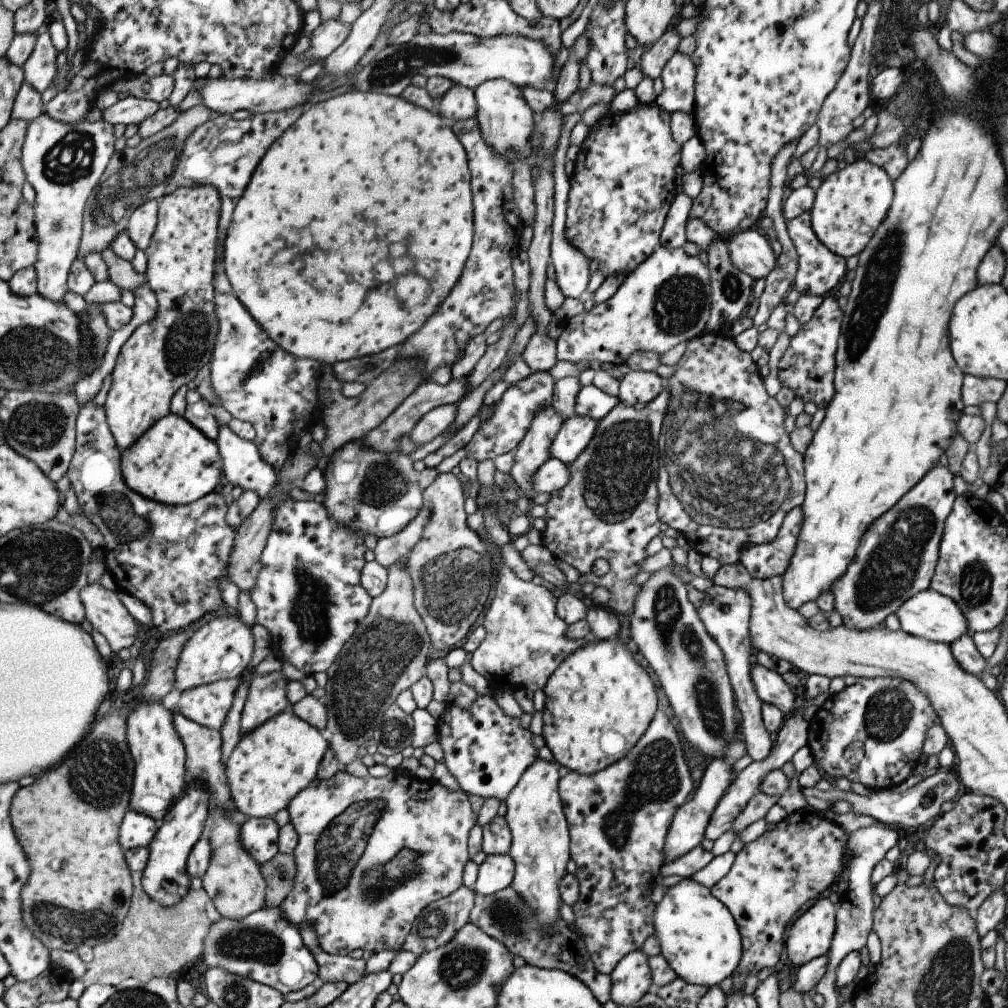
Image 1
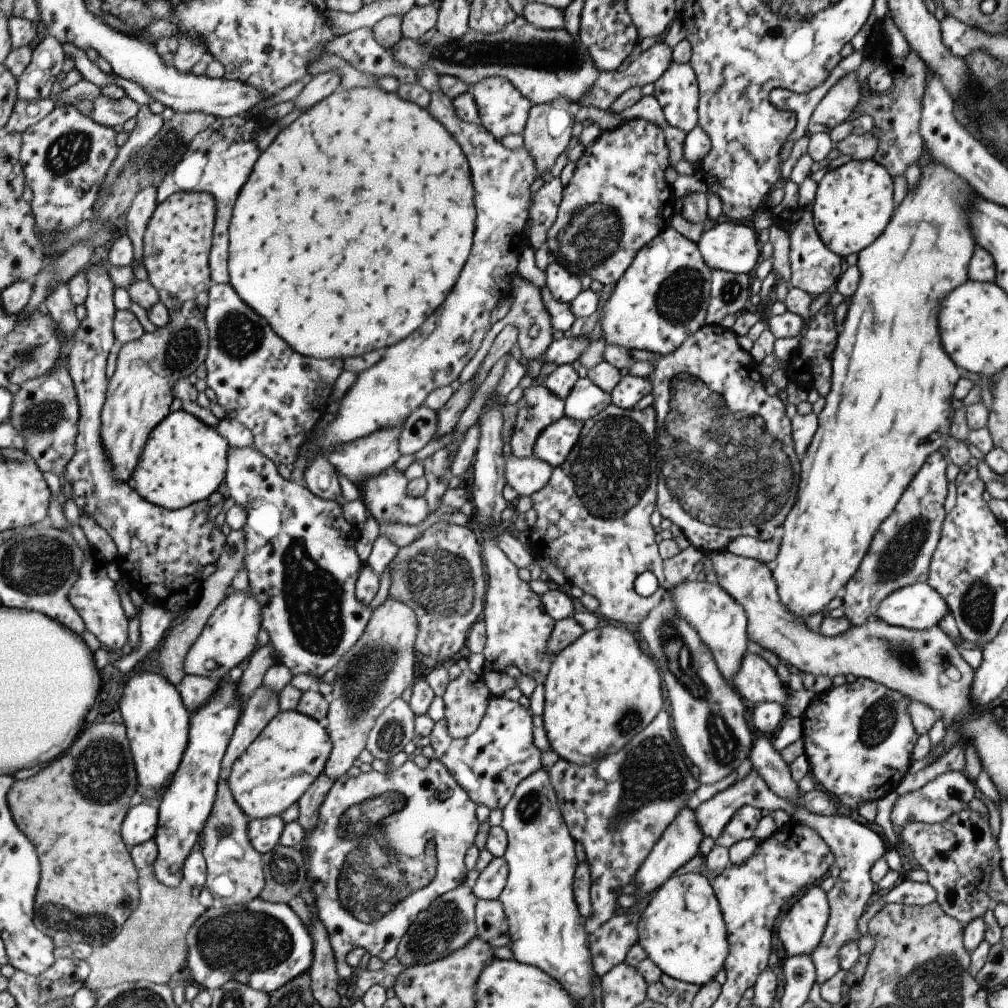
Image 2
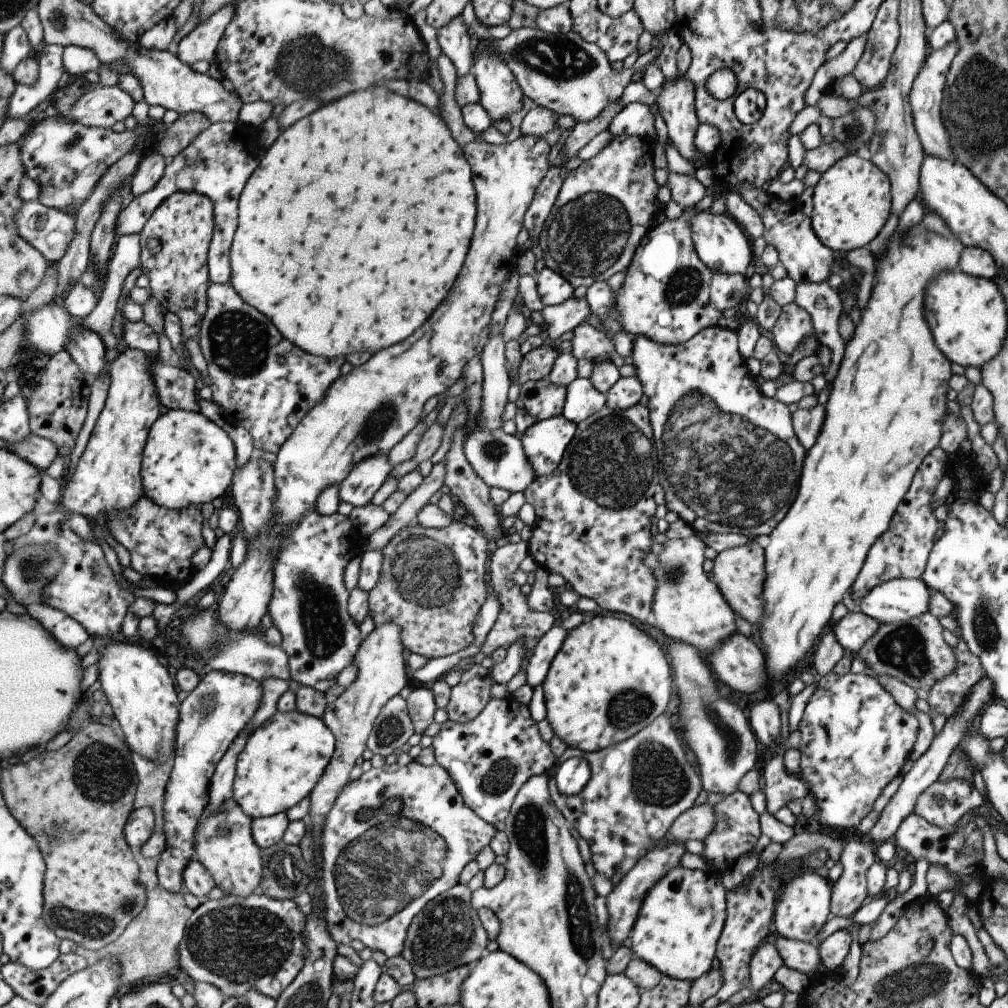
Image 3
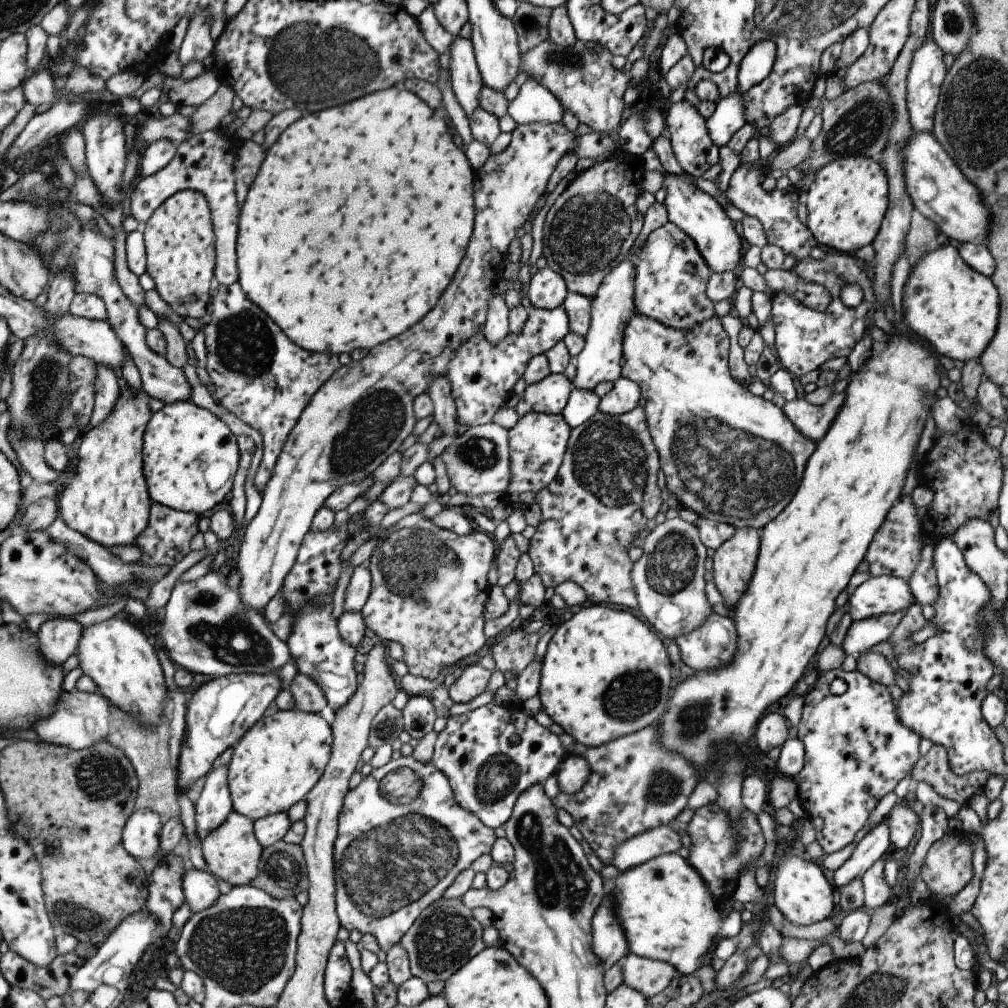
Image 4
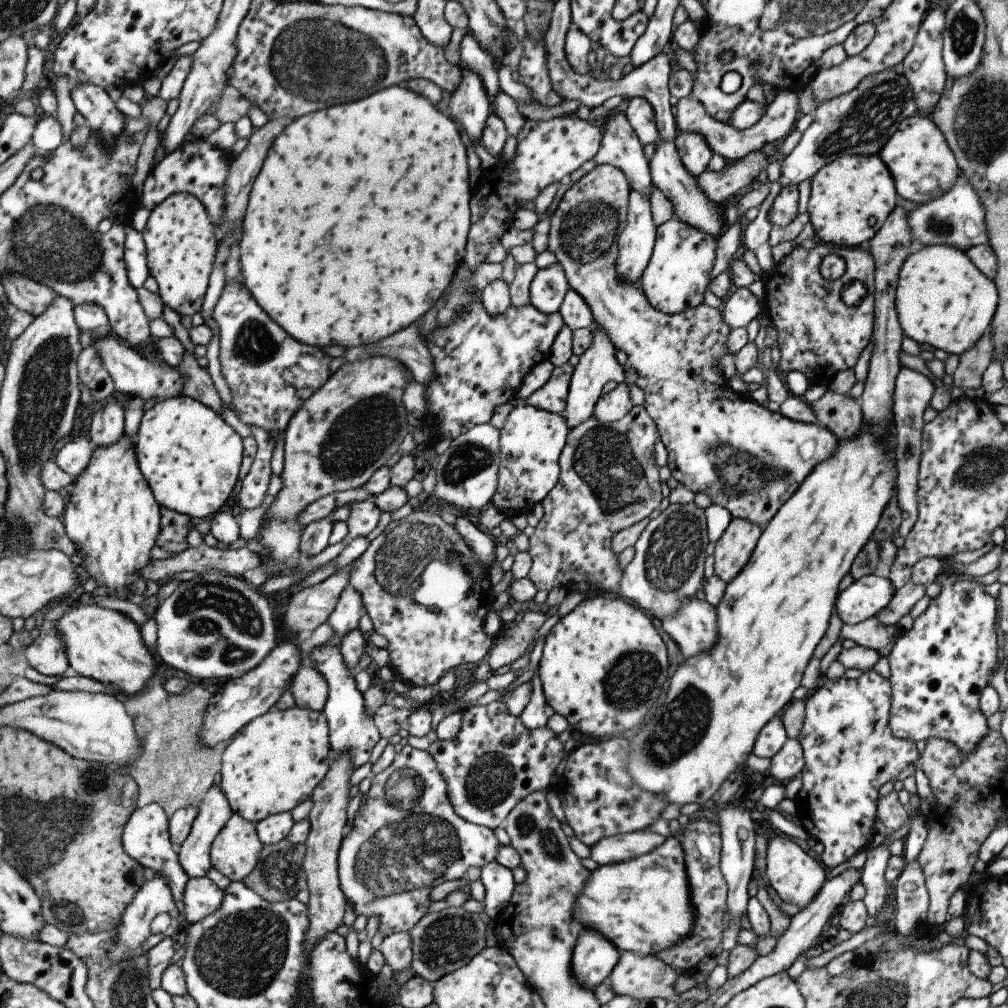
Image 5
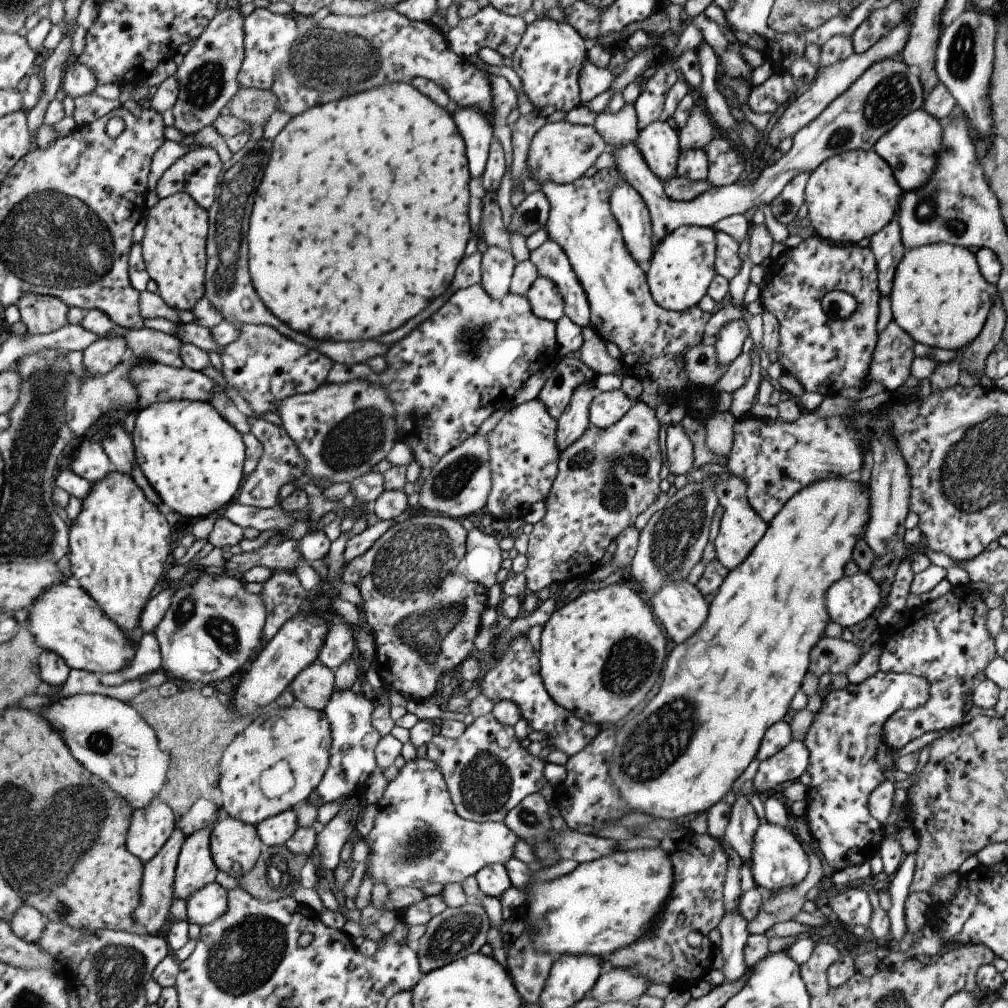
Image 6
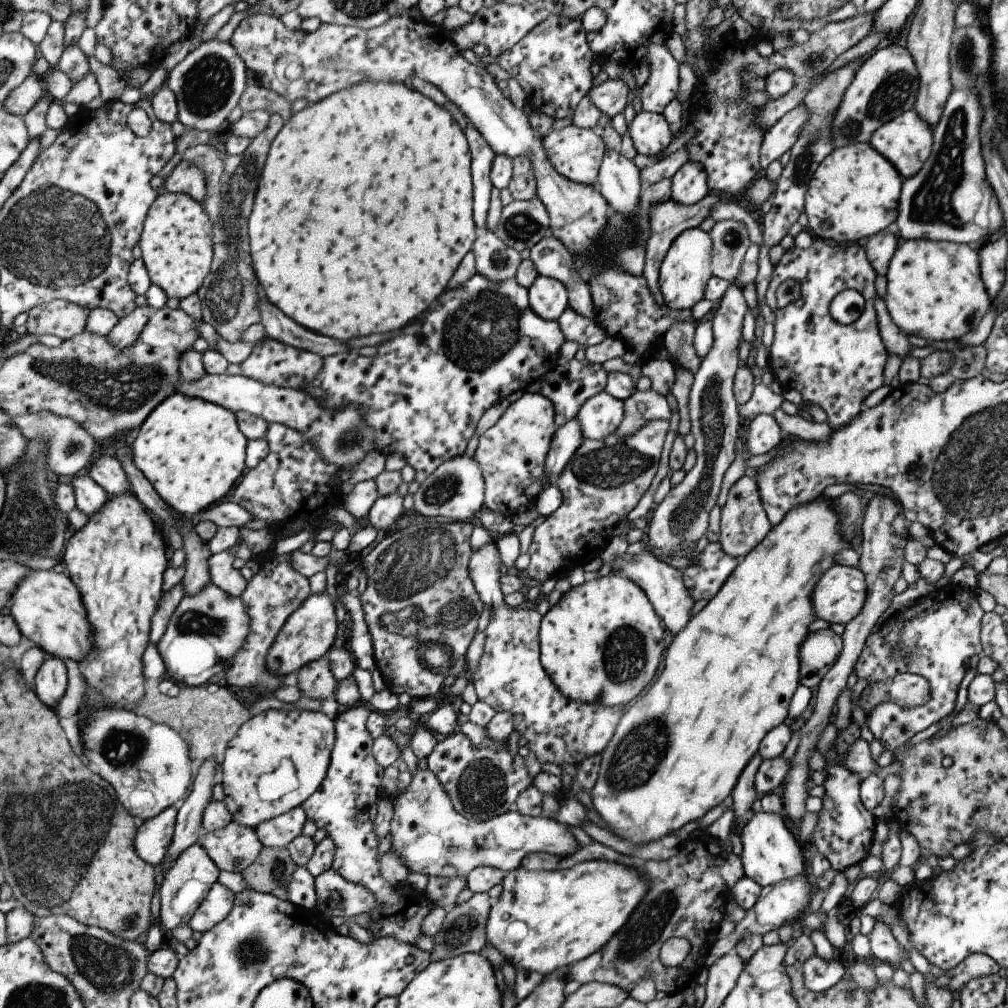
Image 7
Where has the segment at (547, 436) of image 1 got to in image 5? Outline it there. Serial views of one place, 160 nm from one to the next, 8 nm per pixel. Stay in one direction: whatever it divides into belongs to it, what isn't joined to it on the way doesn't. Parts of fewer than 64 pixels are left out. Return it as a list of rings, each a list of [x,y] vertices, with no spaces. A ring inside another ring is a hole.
[[[567,363],[553,367],[548,379],[526,398],[526,404],[550,413],[561,414],[564,410],[572,368]]]

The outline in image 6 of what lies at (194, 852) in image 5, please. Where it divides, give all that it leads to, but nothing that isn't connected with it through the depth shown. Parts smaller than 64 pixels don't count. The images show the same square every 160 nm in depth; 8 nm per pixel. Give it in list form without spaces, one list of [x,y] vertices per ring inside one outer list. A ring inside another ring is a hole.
[[[213,826],[196,830],[181,843],[177,857],[177,876],[174,884],[175,898],[187,900],[201,885],[214,880],[217,872],[209,848]]]

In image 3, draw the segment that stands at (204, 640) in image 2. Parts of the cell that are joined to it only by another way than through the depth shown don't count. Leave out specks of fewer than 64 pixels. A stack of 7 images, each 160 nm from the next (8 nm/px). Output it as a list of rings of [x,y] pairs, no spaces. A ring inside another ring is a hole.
[[[519,135],[515,140],[495,145],[487,144],[477,138],[461,146],[465,160],[472,172],[472,185],[475,191],[476,215],[471,242],[465,255],[461,270],[450,286],[445,298],[431,312],[429,318],[401,342],[392,344],[374,352],[367,362],[353,367],[345,375],[339,375],[327,389],[323,400],[317,403],[299,421],[295,430],[276,452],[273,480],[276,488],[274,497],[274,513],[270,522],[247,543],[244,561],[231,574],[231,579],[224,586],[222,596],[218,598],[219,618],[232,630],[240,633],[242,629],[257,630],[260,620],[266,614],[266,608],[272,593],[272,558],[280,547],[284,532],[295,524],[308,508],[314,508],[316,498],[321,490],[329,485],[338,485],[347,476],[356,462],[369,455],[389,452],[402,436],[415,426],[422,414],[425,400],[437,396],[447,390],[451,384],[462,376],[462,370],[473,357],[477,357],[489,332],[489,319],[493,312],[493,304],[501,292],[501,284],[508,273],[514,268],[519,251],[515,244],[515,236],[523,226],[524,212],[529,206],[540,178],[549,168],[547,154],[549,144],[542,138]]]

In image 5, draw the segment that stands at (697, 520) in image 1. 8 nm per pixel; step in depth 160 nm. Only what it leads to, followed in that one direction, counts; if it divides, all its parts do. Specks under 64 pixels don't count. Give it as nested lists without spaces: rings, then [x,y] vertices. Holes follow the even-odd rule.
[[[595,165],[594,168],[583,175],[580,179],[574,182],[562,194],[561,200],[557,204],[553,213],[550,214],[550,227],[548,231],[547,250],[556,256],[556,261],[563,269],[568,288],[573,289],[587,303],[593,315],[595,324],[602,328],[607,338],[613,343],[616,350],[622,350],[626,354],[626,362],[622,366],[624,372],[624,382],[626,384],[635,384],[641,392],[643,392],[643,408],[649,415],[649,418],[654,422],[658,438],[660,438],[667,452],[666,466],[670,470],[672,476],[679,484],[683,484],[687,490],[691,490],[694,494],[701,492],[709,497],[711,505],[719,505],[723,507],[733,519],[748,520],[751,524],[757,525],[763,529],[769,522],[769,519],[777,512],[777,509],[797,490],[797,487],[802,483],[802,480],[811,472],[811,469],[825,458],[831,456],[831,452],[835,450],[837,440],[833,438],[834,434],[829,432],[825,427],[819,426],[814,420],[811,424],[798,423],[794,420],[789,420],[784,417],[779,411],[769,411],[764,404],[755,403],[751,398],[746,398],[740,393],[732,391],[727,385],[726,378],[716,371],[716,363],[723,356],[729,354],[726,345],[726,340],[731,330],[727,323],[721,320],[721,315],[718,309],[701,304],[692,309],[687,309],[683,312],[666,315],[659,312],[657,309],[651,308],[647,302],[645,295],[642,293],[637,284],[623,283],[617,276],[615,264],[618,255],[617,237],[623,230],[626,223],[626,212],[628,209],[628,194],[630,191],[629,183],[625,178],[622,170],[611,165]]]

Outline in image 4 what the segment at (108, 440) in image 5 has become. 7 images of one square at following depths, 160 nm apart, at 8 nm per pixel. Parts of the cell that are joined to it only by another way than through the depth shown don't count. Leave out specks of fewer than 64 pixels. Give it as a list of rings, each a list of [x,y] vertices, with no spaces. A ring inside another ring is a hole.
[[[99,363],[96,370],[96,403],[91,419],[91,428],[104,423],[120,400],[122,388],[119,388],[117,374],[109,365]]]

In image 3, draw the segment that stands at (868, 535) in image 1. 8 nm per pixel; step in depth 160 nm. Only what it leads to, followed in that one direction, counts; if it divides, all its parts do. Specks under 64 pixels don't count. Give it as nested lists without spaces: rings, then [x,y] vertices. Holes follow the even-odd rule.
[[[939,446],[929,451],[917,467],[915,476],[911,479],[903,500],[893,512],[889,526],[881,536],[869,547],[865,562],[850,586],[850,598],[860,600],[874,586],[891,579],[919,579],[923,574],[926,560],[935,540],[935,532],[941,527],[941,522],[935,519],[931,502],[935,500],[933,489],[945,474],[947,453]]]

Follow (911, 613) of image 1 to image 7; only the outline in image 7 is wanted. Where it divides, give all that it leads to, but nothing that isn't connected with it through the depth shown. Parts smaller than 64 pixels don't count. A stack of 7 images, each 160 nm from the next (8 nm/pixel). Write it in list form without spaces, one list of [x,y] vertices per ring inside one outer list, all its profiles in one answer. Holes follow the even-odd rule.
[[[829,567],[814,584],[814,616],[831,624],[845,624],[857,616],[866,597],[866,582],[858,567]]]

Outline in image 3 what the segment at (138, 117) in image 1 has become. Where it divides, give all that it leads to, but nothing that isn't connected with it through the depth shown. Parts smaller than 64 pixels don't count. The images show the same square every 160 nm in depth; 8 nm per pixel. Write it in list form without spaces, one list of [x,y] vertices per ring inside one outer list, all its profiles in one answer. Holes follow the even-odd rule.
[[[117,85],[98,87],[75,102],[71,116],[90,127],[111,128],[133,114],[134,99]]]

